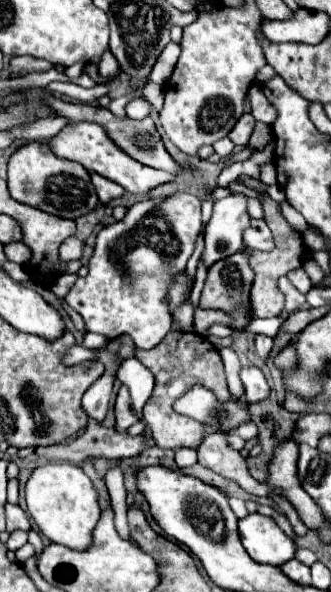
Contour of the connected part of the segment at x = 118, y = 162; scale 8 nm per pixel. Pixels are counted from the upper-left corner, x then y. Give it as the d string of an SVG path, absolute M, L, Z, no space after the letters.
M79 122L75 126L65 126L55 138L51 138L49 146L59 158L79 162L89 172L97 172L97 174L117 182L119 186L123 186L127 192L131 192L135 196L147 196L149 190L175 180L175 174L167 174L167 172L143 166L139 162L133 162L133 158L129 158L125 152L121 152L121 150L117 150L117 146L113 146L107 132L103 130L103 126L93 124L93 122Z

